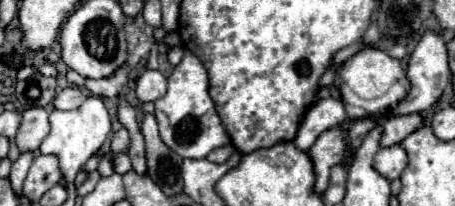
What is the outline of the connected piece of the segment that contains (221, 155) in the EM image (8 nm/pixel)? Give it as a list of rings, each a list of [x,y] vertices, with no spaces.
[[[227,144],[227,146],[223,146],[223,148],[215,148],[215,152],[211,152],[211,154],[207,156],[207,160],[209,160],[209,162],[227,162],[235,152],[237,152],[235,146],[233,146],[233,144]]]

